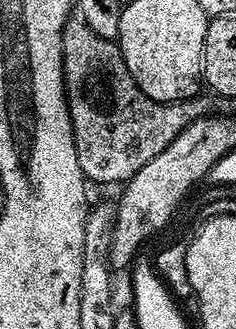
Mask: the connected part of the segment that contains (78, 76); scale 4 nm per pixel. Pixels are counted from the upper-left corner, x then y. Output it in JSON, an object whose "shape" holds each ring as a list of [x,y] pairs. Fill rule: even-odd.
{"shape":[[[83,19],[66,22],[61,35],[61,57],[75,150],[86,181],[117,185],[128,182],[155,154],[163,154],[188,124],[214,111],[204,94],[171,104],[147,98],[135,78],[131,78],[127,62],[123,62],[121,45],[116,40],[99,38]]]}

